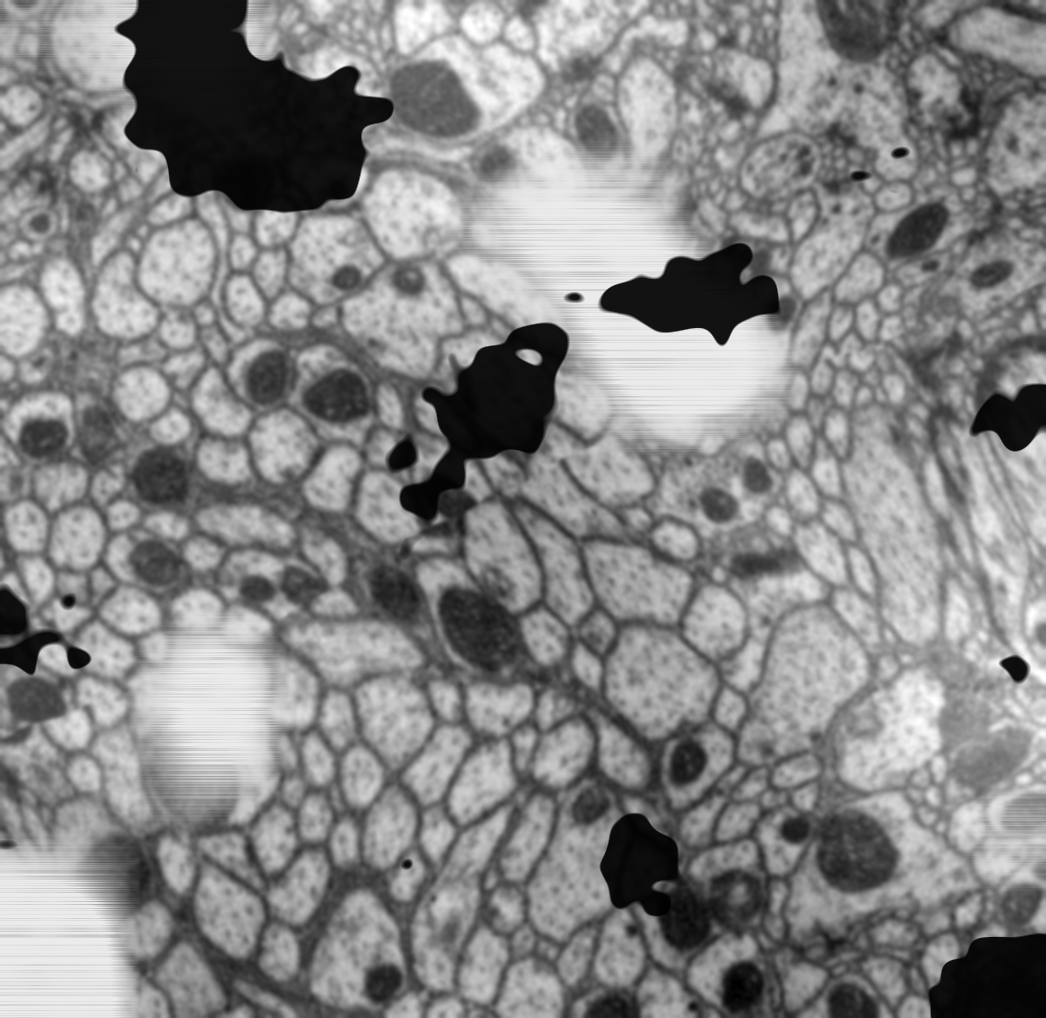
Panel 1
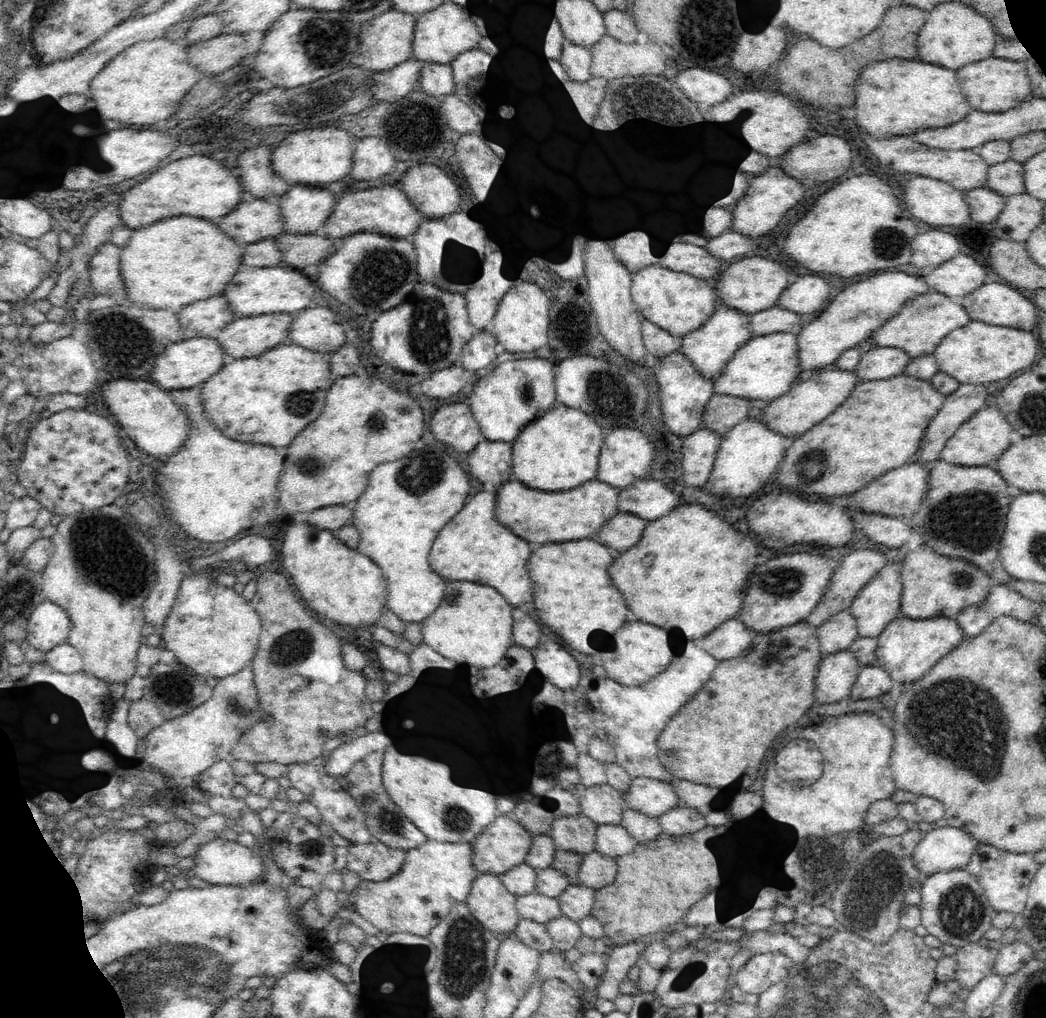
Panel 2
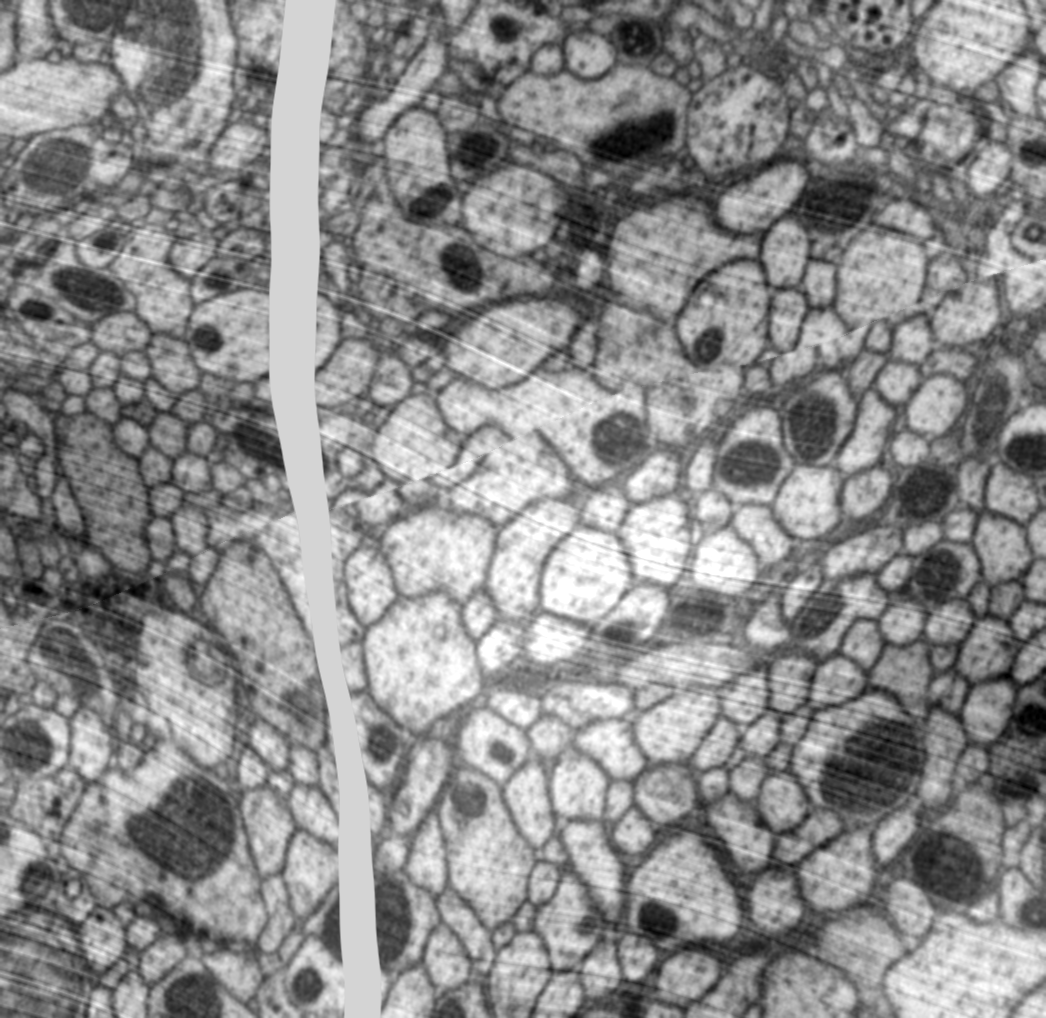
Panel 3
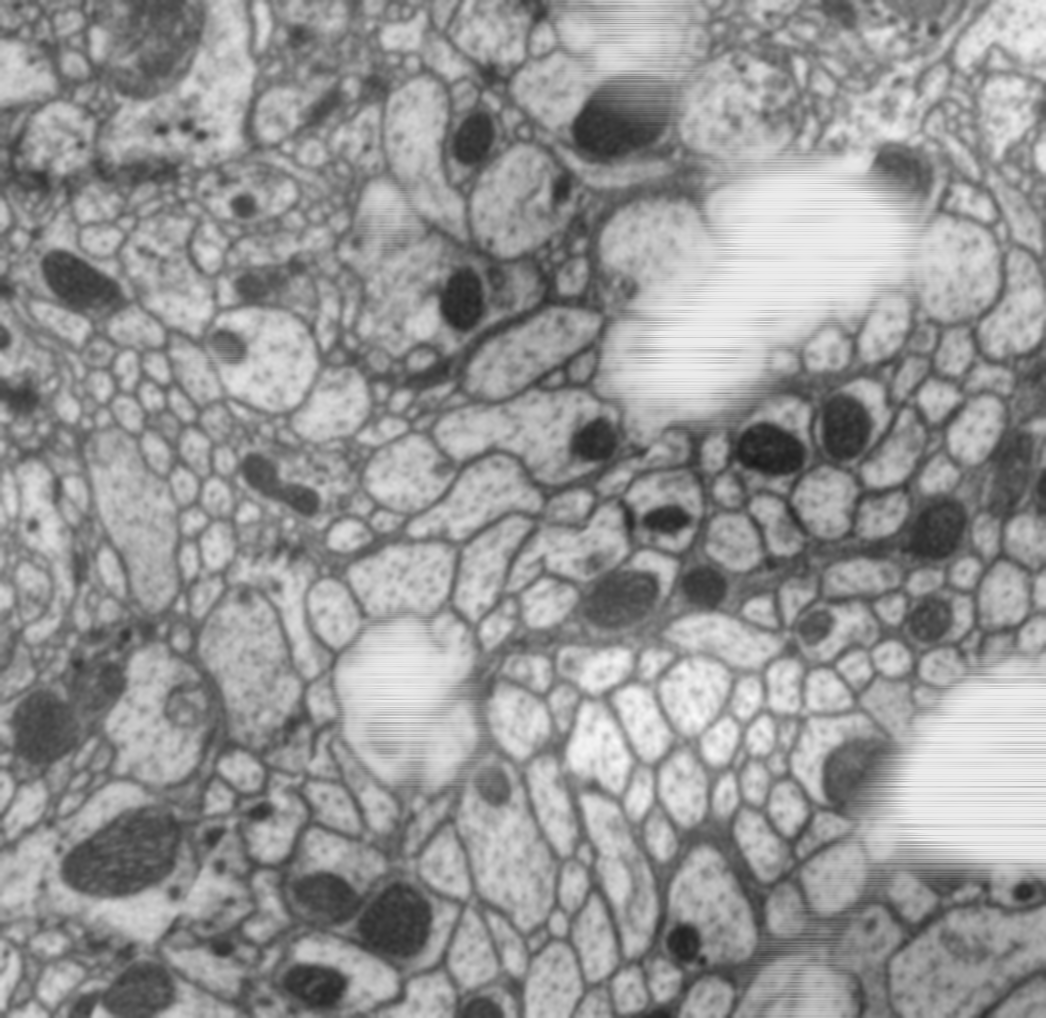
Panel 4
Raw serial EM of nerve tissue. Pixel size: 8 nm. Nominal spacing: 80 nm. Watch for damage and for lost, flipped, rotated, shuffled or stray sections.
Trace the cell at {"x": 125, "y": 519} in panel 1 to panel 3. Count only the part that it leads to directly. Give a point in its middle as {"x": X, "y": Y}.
{"x": 959, "y": 526}

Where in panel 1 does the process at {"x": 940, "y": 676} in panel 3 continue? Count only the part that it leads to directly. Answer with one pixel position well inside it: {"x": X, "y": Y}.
{"x": 110, "y": 702}

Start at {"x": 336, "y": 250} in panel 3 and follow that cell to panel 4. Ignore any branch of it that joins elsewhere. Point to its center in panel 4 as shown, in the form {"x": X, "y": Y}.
{"x": 325, "y": 331}

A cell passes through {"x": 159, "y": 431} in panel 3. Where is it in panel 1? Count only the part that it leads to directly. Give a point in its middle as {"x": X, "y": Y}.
{"x": 799, "y": 434}

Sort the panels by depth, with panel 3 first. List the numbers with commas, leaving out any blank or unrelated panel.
3, 2, 4, 1

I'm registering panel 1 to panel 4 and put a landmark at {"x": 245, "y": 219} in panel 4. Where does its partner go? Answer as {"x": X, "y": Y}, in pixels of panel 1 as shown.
{"x": 778, "y": 192}

